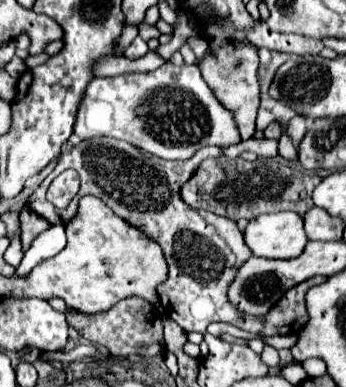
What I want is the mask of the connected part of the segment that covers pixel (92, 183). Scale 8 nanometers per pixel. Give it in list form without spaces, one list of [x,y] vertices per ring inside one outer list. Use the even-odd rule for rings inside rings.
[[[93,137],[85,139],[79,145],[75,145],[71,151],[63,153],[57,161],[57,167],[51,175],[39,185],[39,189],[29,197],[27,207],[29,211],[41,215],[51,225],[65,225],[77,215],[77,199],[83,195],[95,195],[99,197],[117,217],[127,221],[131,227],[137,227],[143,231],[151,241],[159,243],[163,249],[163,255],[167,259],[167,279],[157,287],[161,305],[165,313],[185,331],[201,331],[205,333],[207,325],[211,321],[223,321],[231,323],[243,331],[257,333],[263,337],[271,335],[297,335],[305,323],[307,323],[307,305],[305,305],[305,293],[313,287],[325,281],[325,277],[313,277],[309,281],[303,281],[295,287],[291,287],[281,301],[265,315],[255,317],[249,313],[239,311],[235,305],[227,301],[227,287],[233,283],[239,263],[231,247],[225,243],[225,239],[219,235],[215,225],[211,225],[199,211],[191,209],[181,199],[181,187],[187,183],[197,167],[209,159],[209,157],[221,157],[221,147],[203,147],[197,151],[193,159],[187,161],[165,161],[155,155],[149,155],[141,151],[139,147],[133,147],[131,143],[111,139],[111,137]],[[65,169],[75,169],[81,175],[81,189],[77,197],[71,201],[71,205],[63,211],[55,209],[47,199],[47,187],[51,181]]]

